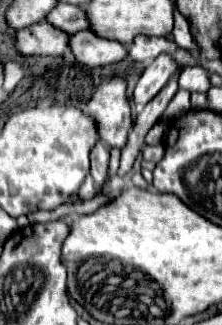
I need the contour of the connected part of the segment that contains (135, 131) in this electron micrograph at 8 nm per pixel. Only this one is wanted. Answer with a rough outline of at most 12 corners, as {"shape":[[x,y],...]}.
{"shape":[[179,65],[169,83],[143,107],[121,151],[119,175],[133,167],[147,131],[177,91]]}

